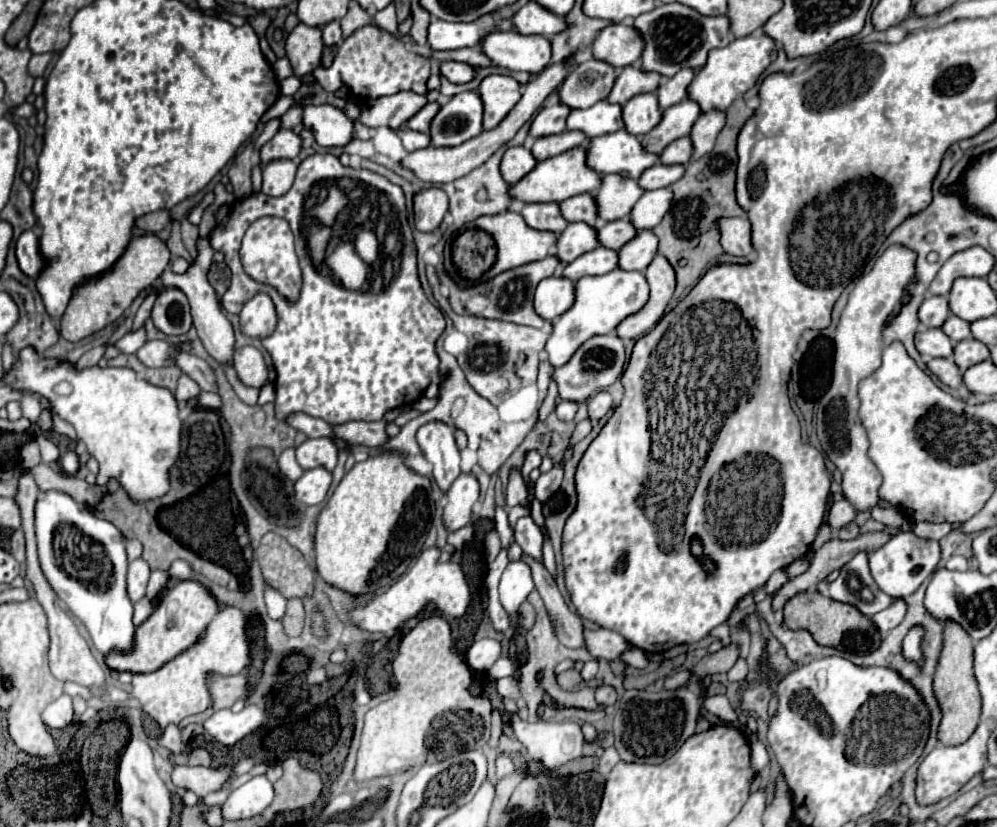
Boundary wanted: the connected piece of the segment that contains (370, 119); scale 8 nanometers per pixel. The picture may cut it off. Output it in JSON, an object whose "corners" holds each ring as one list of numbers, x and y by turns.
{"corners":[[400,91,398,95,374,99,374,103,360,101,360,121,368,127,402,129,406,121,412,119,426,103,426,97,414,95,414,91]]}

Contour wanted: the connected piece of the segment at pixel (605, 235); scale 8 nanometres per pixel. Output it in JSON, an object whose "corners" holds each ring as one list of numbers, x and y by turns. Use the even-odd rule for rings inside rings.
{"corners":[[618,219,618,221,608,221,602,227,598,227,598,239,600,245,610,247,610,249,622,249,628,241,632,241,638,235,638,229,634,227,632,219]]}

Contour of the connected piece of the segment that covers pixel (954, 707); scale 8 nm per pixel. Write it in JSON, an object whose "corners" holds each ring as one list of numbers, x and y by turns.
{"corners":[[950,619,944,621,944,643,940,653,940,663,934,675,934,693,944,713,938,729,938,739,944,745,964,743,974,733,980,719,980,693,972,671,972,651,974,651,974,643,970,635,956,621]]}

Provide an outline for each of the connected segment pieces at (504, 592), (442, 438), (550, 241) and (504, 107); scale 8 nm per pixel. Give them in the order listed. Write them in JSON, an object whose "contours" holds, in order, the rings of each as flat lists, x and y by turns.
{"contours":[[[524,561,508,563,500,579,500,603,510,619,514,621,518,619,518,607,526,601,532,589,534,589,534,581,528,563]],[[433,421,423,425,416,439,424,459,434,465,434,479,442,491,460,475,460,451,454,441,454,429,443,422]],[[504,211,504,213,498,213,498,215,492,215,492,217,482,217,482,219,476,219,474,223,466,225,466,229,480,229,484,233,490,233,490,237,494,239,496,243,496,261,494,265,482,275,482,279,492,279,494,275,502,273,502,271,508,271,508,269,514,269,514,267,520,267,520,265,526,265,526,263,532,263,532,261,538,261,538,259,544,259,546,255,552,253,554,245,556,245,556,239,558,235,552,233,552,231,538,231,538,229,532,229,526,225,526,221,522,219,520,213,512,213,512,211]],[[490,75,480,85,484,101,484,129,494,129,520,101,520,83,506,75]]]}

